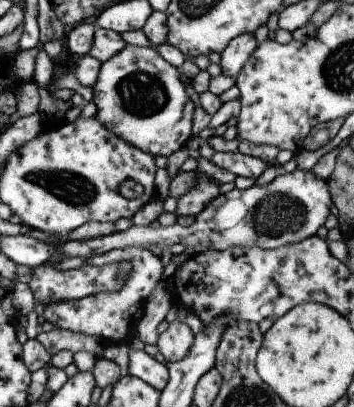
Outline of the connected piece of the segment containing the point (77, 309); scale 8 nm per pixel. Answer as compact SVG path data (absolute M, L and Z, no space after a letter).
M126 247L126 249L114 249L102 255L94 255L84 260L85 267L100 267L130 261L134 264L133 279L122 283L118 291L102 291L80 300L66 301L64 303L50 303L44 307L42 318L50 323L53 329L74 331L100 339L104 344L123 344L128 346L135 338L136 324L142 317L143 308L150 291L158 285L162 278L162 263L160 258L151 254L148 249L142 247Z

